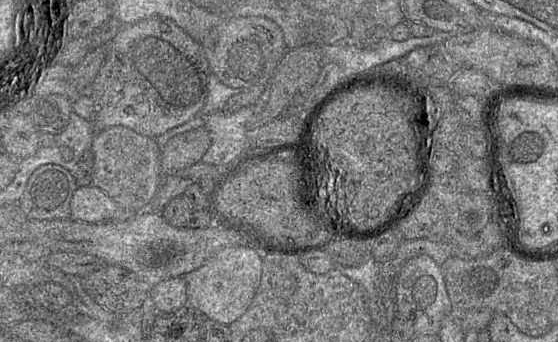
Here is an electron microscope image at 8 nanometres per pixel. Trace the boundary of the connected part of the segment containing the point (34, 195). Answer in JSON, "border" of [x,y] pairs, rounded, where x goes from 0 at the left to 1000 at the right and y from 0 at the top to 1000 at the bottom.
{"border":[[[82,480],[57,506],[32,596],[52,640],[124,640],[125,591],[138,547],[125,500]]]}

